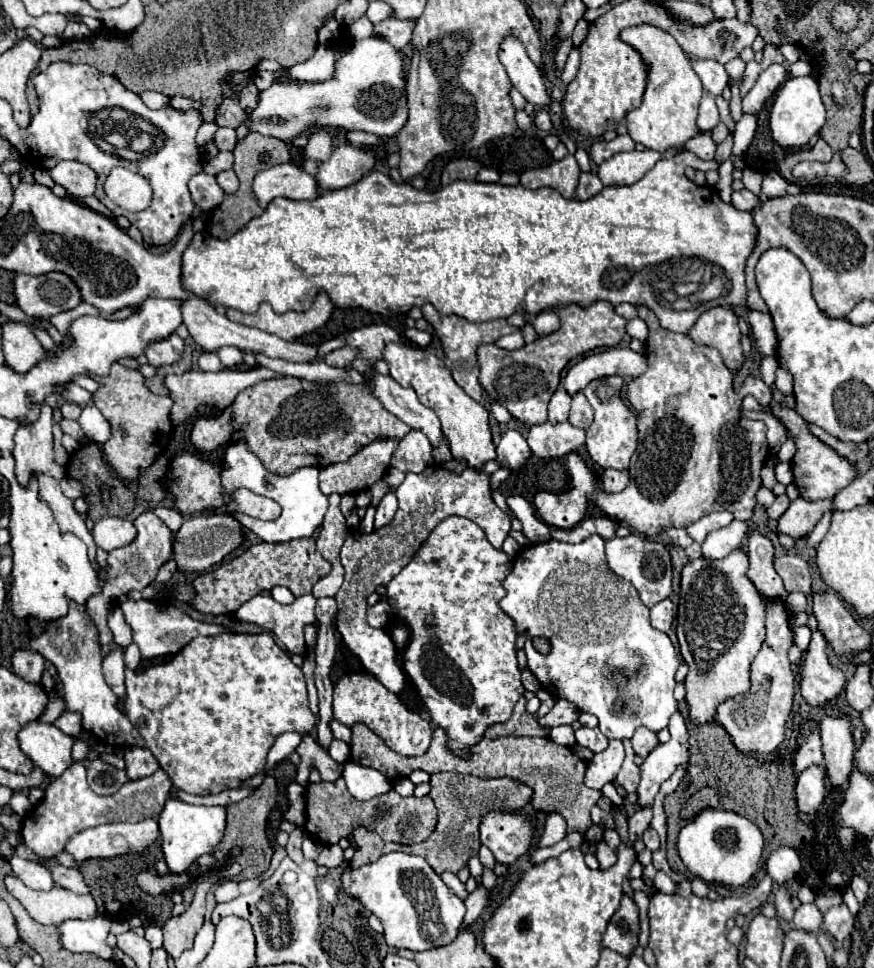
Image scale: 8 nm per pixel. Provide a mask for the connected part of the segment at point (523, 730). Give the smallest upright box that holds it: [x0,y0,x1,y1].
[484,696,550,738]

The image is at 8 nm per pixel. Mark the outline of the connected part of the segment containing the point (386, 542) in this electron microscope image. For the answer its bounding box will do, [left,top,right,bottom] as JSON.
[336,466,512,692]

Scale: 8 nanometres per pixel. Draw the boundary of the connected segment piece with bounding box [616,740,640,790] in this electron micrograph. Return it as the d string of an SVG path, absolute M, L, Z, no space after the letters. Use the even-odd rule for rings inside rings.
M624 740L624 748L626 748L626 758L624 758L624 764L618 772L618 778L616 782L624 788L624 790L636 790L638 782L640 782L640 768L634 764L634 750L630 746L630 740Z

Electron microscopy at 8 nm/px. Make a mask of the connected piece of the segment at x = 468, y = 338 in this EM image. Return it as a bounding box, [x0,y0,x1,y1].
[422,304,514,402]

